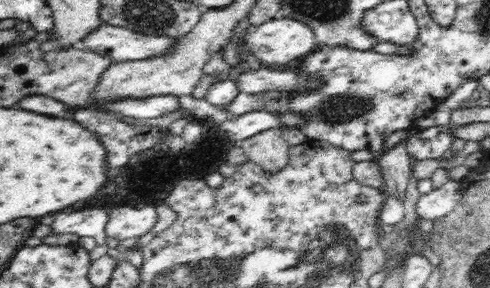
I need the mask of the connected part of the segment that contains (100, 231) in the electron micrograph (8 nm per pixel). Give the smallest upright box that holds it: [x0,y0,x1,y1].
[49,208,110,246]

